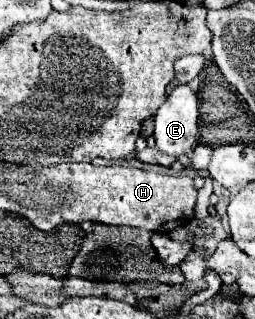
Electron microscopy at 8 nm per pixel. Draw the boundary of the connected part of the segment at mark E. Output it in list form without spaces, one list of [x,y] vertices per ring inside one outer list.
[[[175,86],[155,114],[155,146],[173,158],[185,156],[199,144],[199,100],[189,86]]]

